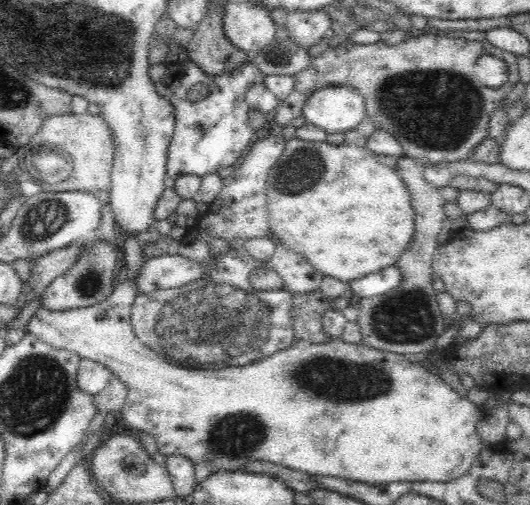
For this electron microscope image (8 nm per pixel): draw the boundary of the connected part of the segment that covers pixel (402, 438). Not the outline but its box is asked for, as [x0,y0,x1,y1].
[26,234,485,485]

